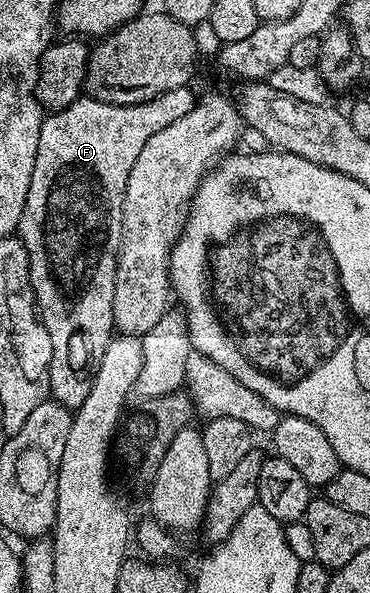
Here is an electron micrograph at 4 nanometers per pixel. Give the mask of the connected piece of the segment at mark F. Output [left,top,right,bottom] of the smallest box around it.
[18,87,198,410]

